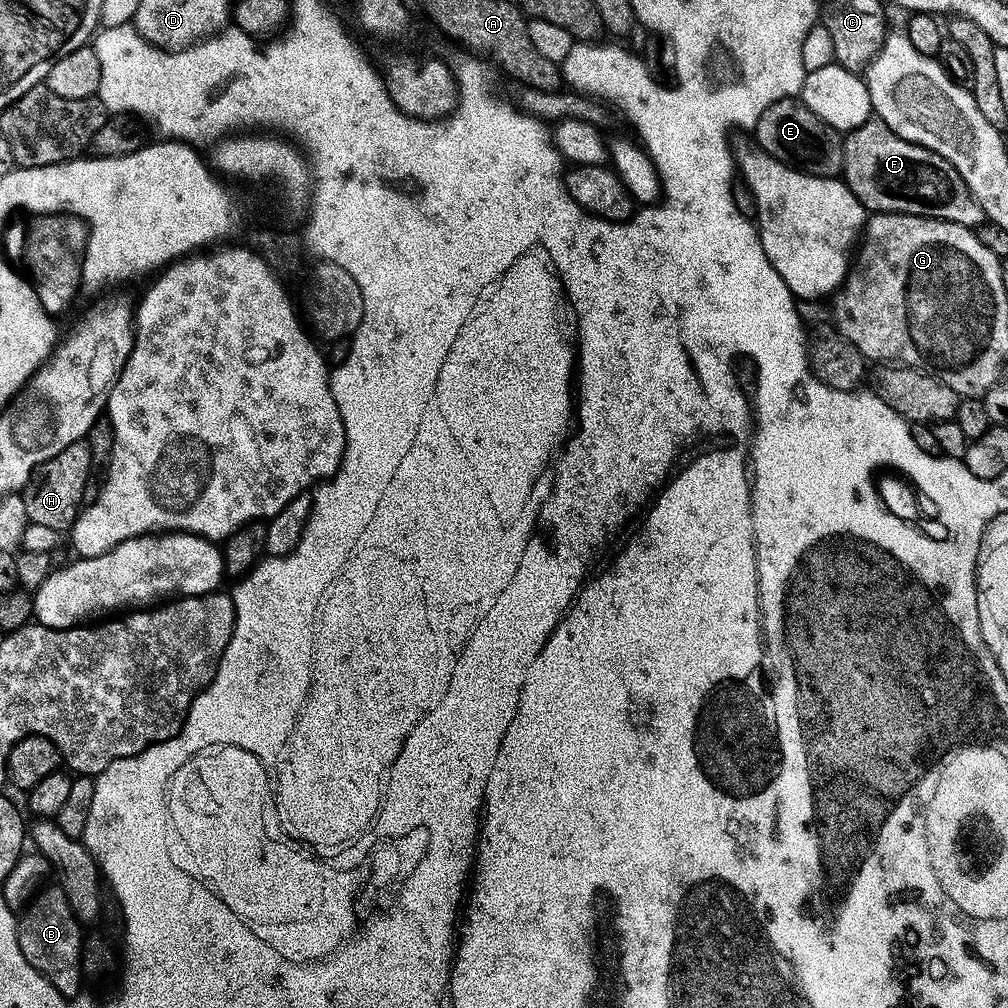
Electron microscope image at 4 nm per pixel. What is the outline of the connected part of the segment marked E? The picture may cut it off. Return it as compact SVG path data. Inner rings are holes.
M789 98L770 105L758 118L754 129L755 143L760 151L770 154L783 164L808 172L811 176L839 177L844 170L844 142L837 132L818 114L805 106L803 99Z

